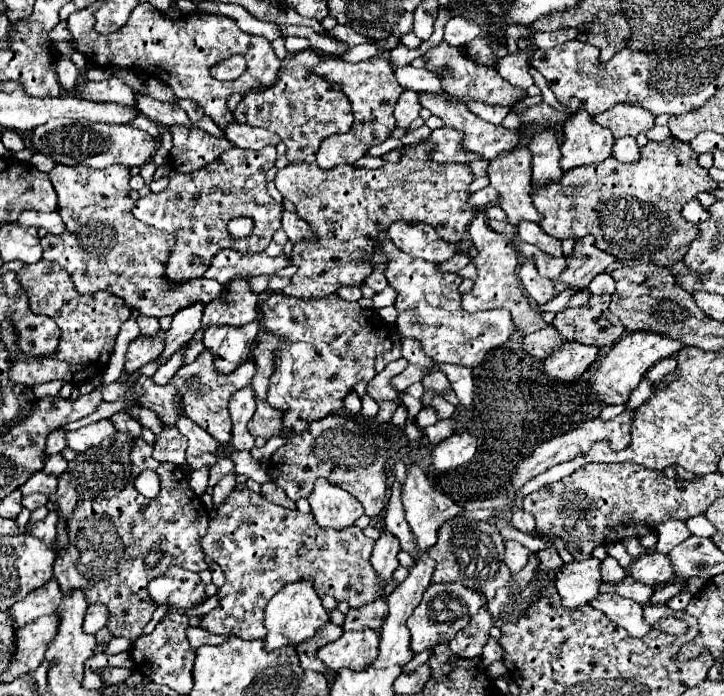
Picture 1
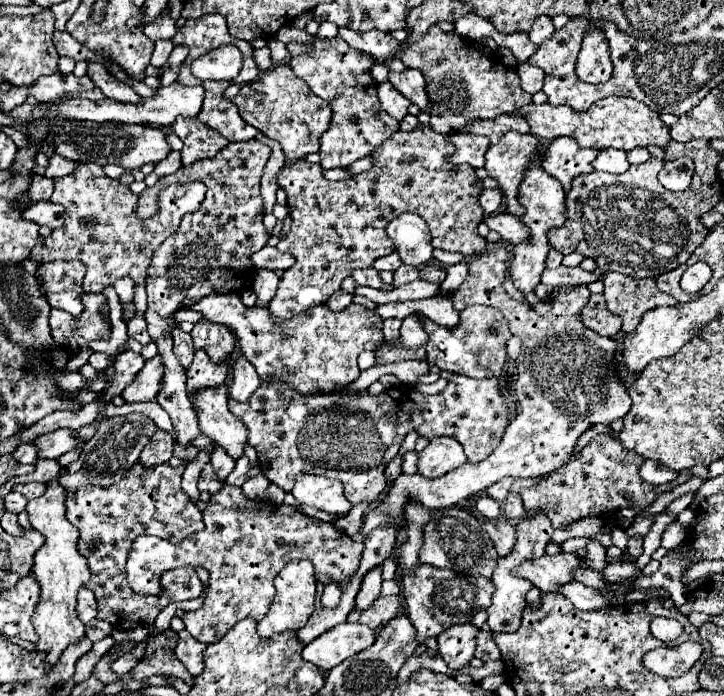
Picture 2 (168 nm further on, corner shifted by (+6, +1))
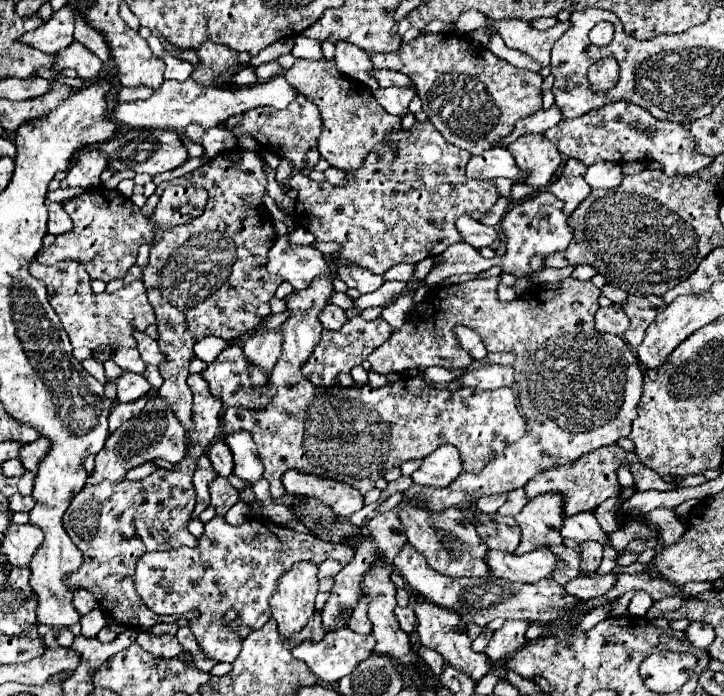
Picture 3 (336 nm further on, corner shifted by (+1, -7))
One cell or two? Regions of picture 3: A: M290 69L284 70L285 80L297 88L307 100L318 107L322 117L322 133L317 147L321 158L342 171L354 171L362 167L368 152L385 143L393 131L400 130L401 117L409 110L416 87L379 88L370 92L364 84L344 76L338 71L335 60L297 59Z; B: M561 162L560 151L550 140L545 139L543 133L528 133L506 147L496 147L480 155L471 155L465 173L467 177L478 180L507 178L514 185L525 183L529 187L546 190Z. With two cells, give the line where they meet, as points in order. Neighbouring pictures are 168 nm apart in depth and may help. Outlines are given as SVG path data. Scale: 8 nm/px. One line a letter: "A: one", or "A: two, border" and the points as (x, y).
A: two, border (372, 92), (371, 95), (387, 111), (400, 117)
B: two, border (504, 147), (509, 151), (515, 163), (527, 172), (525, 182)

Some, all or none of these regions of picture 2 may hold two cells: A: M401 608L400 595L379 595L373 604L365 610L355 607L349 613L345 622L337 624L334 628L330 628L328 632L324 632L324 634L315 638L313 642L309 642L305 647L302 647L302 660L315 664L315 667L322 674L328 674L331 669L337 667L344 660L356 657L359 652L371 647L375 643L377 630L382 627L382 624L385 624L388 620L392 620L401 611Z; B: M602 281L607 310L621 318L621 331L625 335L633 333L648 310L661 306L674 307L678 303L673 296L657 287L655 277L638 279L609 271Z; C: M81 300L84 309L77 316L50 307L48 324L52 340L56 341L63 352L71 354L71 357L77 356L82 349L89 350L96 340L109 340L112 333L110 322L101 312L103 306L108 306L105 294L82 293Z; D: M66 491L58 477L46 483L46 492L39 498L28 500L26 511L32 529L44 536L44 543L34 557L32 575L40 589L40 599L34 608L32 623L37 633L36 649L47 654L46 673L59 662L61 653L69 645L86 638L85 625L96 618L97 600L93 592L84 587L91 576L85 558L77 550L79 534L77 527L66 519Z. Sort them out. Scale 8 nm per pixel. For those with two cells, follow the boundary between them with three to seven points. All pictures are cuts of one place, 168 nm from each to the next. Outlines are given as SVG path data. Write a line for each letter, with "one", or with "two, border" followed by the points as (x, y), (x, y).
A: two, border (346, 621), (363, 623), (376, 631)
B: one
C: one
D: two, border (83, 587), (76, 593), (75, 609), (78, 619), (84, 625)

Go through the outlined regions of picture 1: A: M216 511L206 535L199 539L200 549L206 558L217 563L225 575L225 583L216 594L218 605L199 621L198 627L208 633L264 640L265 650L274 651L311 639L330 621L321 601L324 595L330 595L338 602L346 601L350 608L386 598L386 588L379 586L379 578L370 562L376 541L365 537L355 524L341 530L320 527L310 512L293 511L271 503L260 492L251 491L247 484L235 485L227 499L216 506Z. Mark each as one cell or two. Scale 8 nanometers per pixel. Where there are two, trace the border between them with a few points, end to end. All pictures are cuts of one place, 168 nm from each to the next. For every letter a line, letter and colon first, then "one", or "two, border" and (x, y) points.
A: two, border (320, 598), (308, 579), (285, 584), (264, 606), (264, 639)

